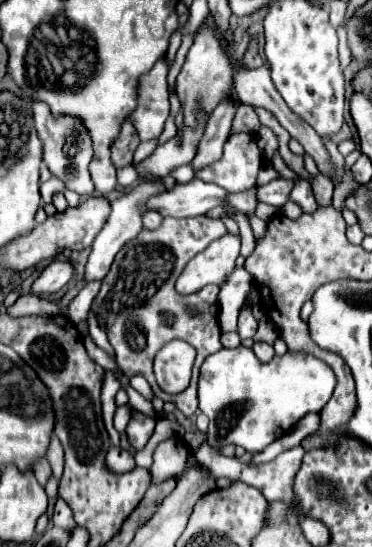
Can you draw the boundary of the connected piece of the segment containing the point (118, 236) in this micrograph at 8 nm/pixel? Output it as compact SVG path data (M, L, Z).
M148 182L148 184L138 184L138 188L118 200L112 202L112 212L104 224L104 228L100 230L100 234L96 236L94 244L92 244L92 252L90 252L90 258L88 258L88 264L86 264L86 270L84 270L84 282L90 284L90 282L96 282L96 280L102 280L108 270L110 270L110 264L114 260L114 256L118 254L118 250L128 242L132 240L134 236L138 236L142 232L142 216L138 214L138 204L144 202L148 196L160 192L164 186L162 184L154 184L154 182Z

